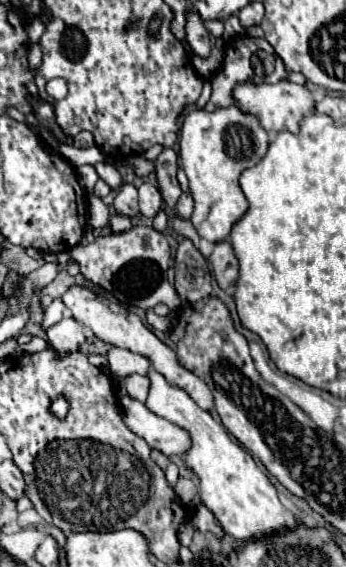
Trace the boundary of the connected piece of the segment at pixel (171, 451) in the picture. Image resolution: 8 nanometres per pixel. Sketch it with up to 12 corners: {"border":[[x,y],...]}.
{"border":[[124,397],[126,427],[164,455],[184,455],[188,433]]}

